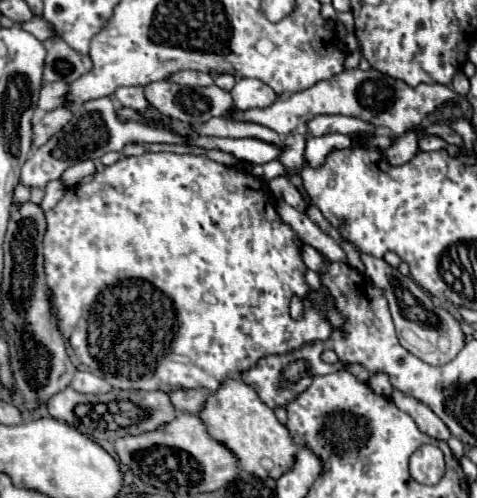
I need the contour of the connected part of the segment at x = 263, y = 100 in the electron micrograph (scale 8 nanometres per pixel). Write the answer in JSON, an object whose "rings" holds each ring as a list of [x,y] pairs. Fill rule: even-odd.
{"rings":[[[238,79],[234,89],[230,91],[234,99],[234,107],[240,111],[256,109],[256,107],[270,107],[278,95],[260,79]]]}

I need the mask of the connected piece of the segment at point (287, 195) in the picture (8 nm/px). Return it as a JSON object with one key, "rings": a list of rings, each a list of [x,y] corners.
{"rings":[[[278,175],[278,177],[270,179],[268,181],[268,189],[274,193],[274,197],[284,199],[288,205],[292,205],[298,211],[304,211],[308,207],[308,203],[302,199],[302,195],[298,193],[298,189],[284,175]]]}

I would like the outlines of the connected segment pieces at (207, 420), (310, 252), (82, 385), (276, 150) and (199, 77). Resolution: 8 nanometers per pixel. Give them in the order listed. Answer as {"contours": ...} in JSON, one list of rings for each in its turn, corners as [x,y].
{"contours":[[[[224,379],[224,383],[208,395],[198,417],[206,425],[208,435],[236,455],[240,469],[244,471],[262,479],[266,479],[266,475],[278,479],[294,465],[294,457],[300,447],[290,439],[288,429],[278,423],[274,411],[266,407],[258,399],[256,391],[240,379]]],[[[302,243],[302,245],[300,245],[300,257],[304,259],[304,265],[306,265],[308,269],[312,269],[312,271],[316,271],[316,273],[324,271],[324,257],[322,257],[320,251],[316,251],[314,247]]],[[[76,371],[74,381],[70,383],[72,389],[76,389],[78,393],[92,393],[92,395],[100,395],[100,393],[108,393],[112,387],[106,379],[100,379],[98,375],[92,375],[90,371]]],[[[192,137],[188,145],[196,145],[202,149],[220,149],[224,153],[234,155],[240,161],[252,163],[252,165],[264,165],[268,161],[274,161],[282,153],[282,145],[264,143],[262,139],[224,139],[224,137]]],[[[176,71],[168,79],[178,85],[186,85],[186,87],[206,87],[214,83],[212,75],[202,73],[202,71]]]]}

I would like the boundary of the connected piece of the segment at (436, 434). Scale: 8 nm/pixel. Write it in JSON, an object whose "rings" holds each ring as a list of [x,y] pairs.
{"rings":[[[394,391],[392,393],[392,401],[396,403],[396,407],[400,407],[400,411],[408,413],[416,421],[416,425],[420,427],[420,431],[424,431],[426,435],[430,435],[434,439],[448,441],[448,437],[450,437],[448,427],[442,423],[442,419],[438,415],[432,413],[430,407],[426,407],[420,401],[416,401],[414,397],[402,395],[400,391]]]}

